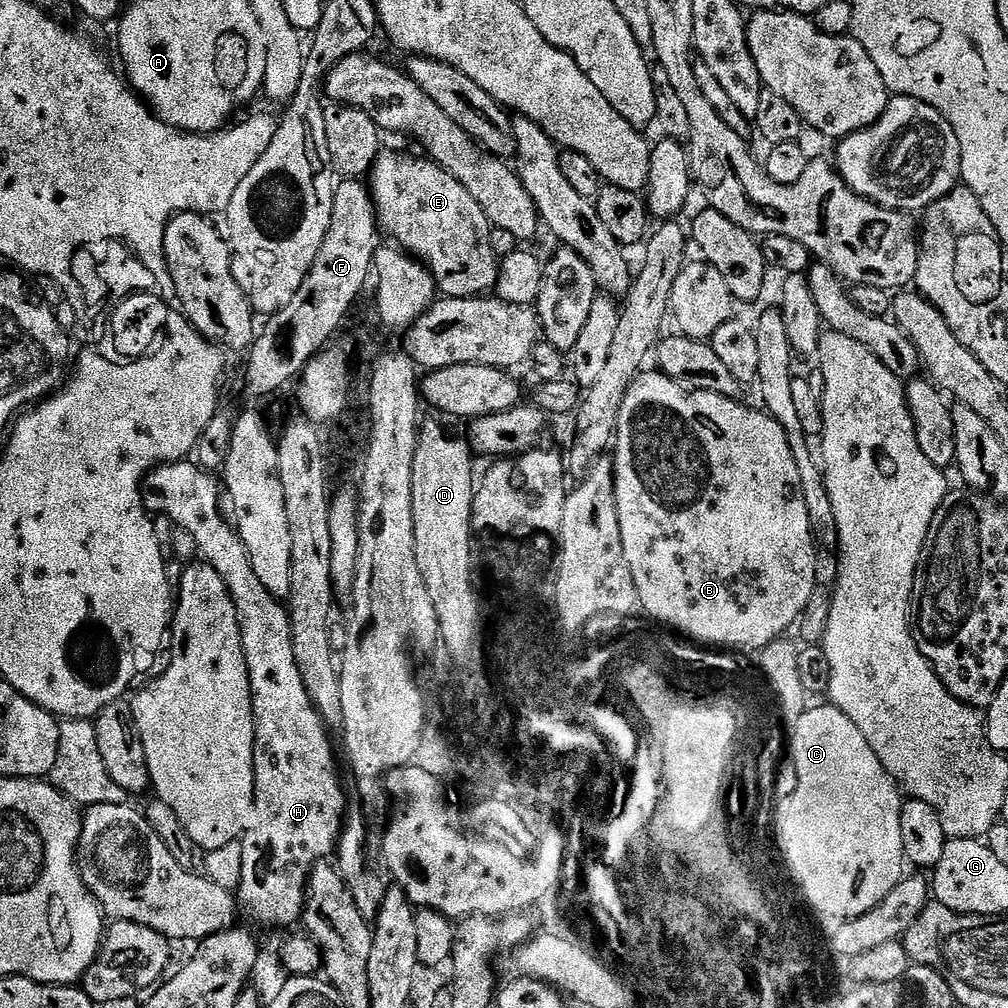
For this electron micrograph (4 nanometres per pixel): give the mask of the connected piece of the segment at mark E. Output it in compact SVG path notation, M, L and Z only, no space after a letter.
M396 148L382 149L372 164L370 191L379 227L385 233L388 231L394 239L401 240L396 242L411 253L422 257L427 267L441 277L452 278L452 268L464 268L464 264L472 264L476 256L484 256L484 252L494 252L494 242L492 242L494 227L491 221L484 224L487 214L480 216L482 206L476 208L479 203L474 200L464 183L453 172L427 155L411 156L410 153L399 152Z

